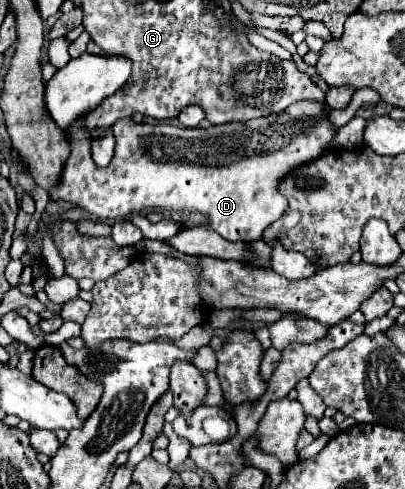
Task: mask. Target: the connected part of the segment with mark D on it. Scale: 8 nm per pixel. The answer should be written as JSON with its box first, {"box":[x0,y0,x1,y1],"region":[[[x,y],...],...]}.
{"box":[49,100,337,242],"region":[[[305,100],[291,104],[285,112],[279,112],[277,116],[261,116],[247,122],[229,122],[209,128],[185,128],[121,118],[111,126],[111,132],[115,136],[113,160],[109,162],[109,166],[97,168],[91,158],[93,134],[83,126],[83,116],[65,130],[71,154],[61,172],[61,182],[49,188],[49,198],[53,202],[69,202],[99,220],[125,220],[131,214],[147,216],[149,212],[199,212],[207,218],[207,224],[225,240],[255,242],[263,236],[265,228],[281,218],[289,208],[289,202],[279,190],[281,180],[285,180],[285,176],[289,176],[295,168],[317,160],[325,150],[333,148],[337,128],[329,118],[329,106],[325,102]]]}

